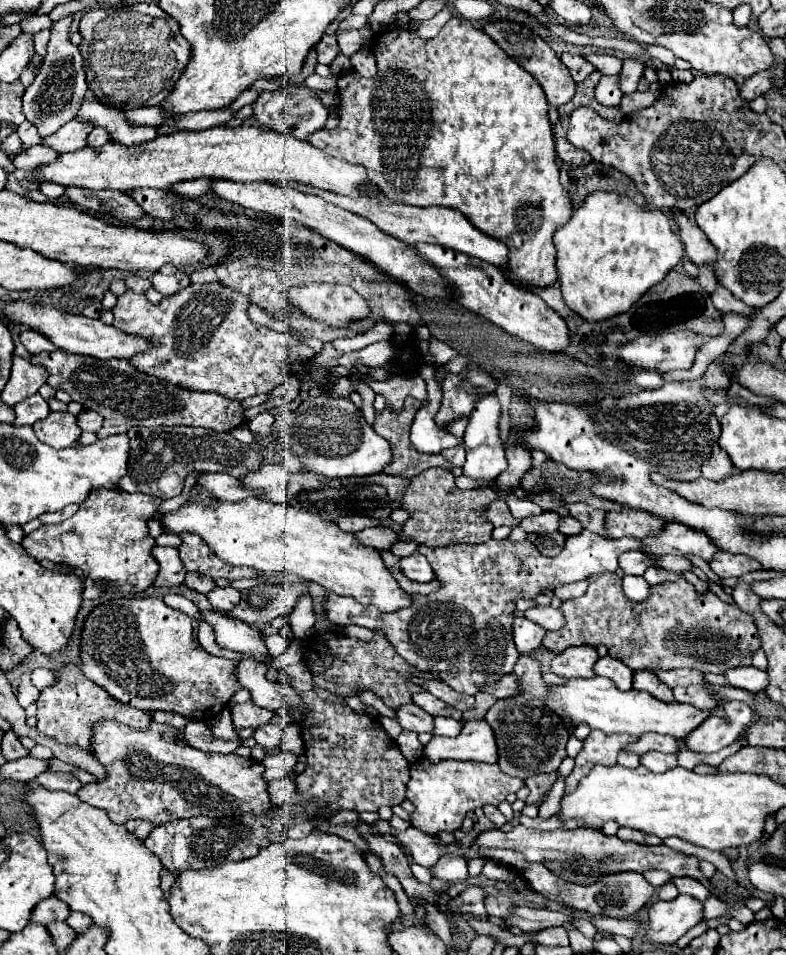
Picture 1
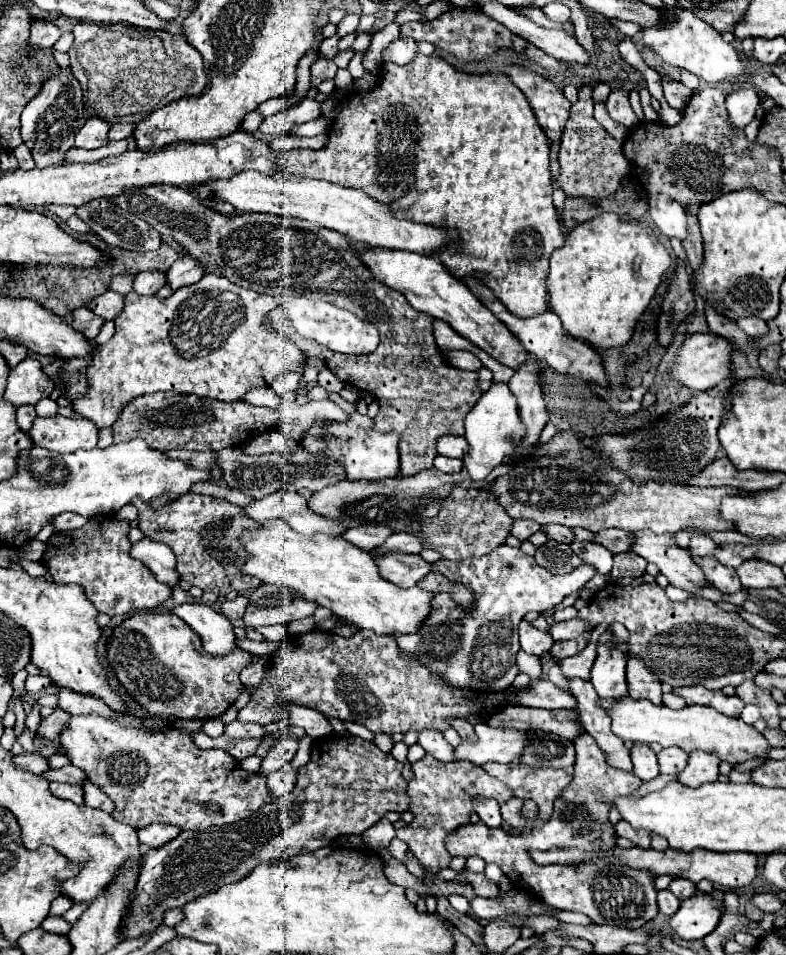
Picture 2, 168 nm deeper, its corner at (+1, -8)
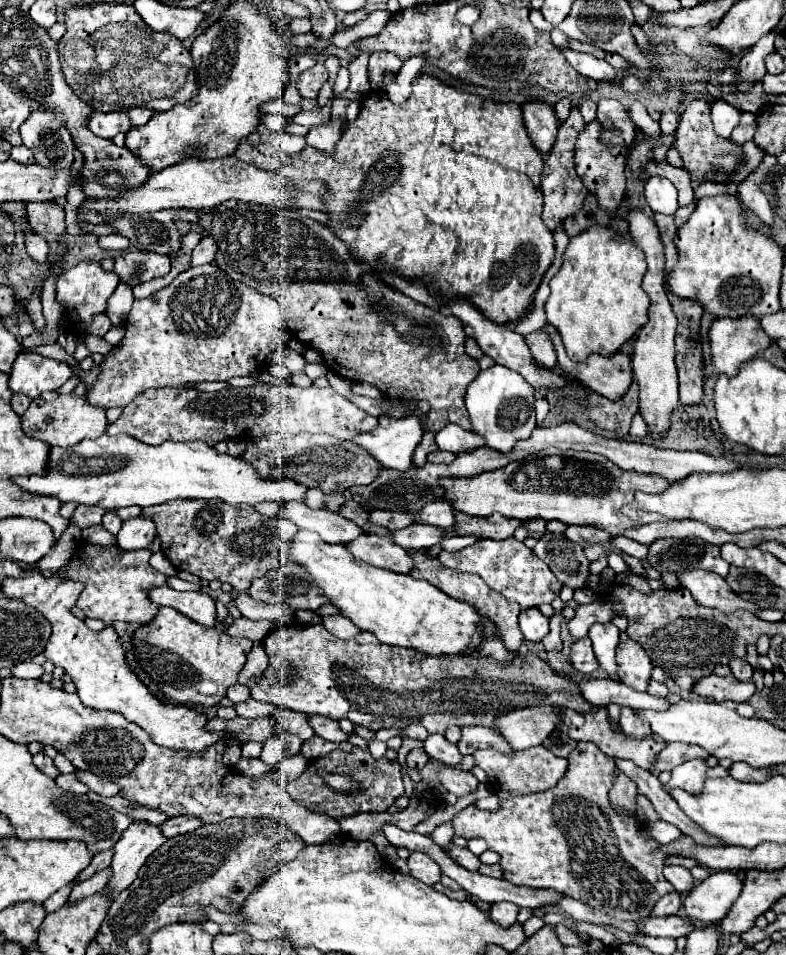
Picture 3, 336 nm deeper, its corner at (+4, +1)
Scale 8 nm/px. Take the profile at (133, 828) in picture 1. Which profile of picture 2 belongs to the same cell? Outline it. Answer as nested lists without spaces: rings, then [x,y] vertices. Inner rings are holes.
[[[150,824],[142,830],[138,830],[138,838],[140,838],[140,844],[144,848],[160,848],[166,842],[174,840],[180,832],[182,830],[178,826],[172,826],[172,824]]]

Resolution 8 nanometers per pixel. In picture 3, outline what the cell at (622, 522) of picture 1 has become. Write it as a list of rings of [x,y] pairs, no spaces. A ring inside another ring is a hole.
[[[703,569],[679,571],[677,577],[679,577],[681,585],[691,591],[695,601],[699,601],[699,605],[713,607],[723,613],[731,613],[735,609],[757,611],[757,605],[743,601],[735,593],[731,593],[731,587],[727,585],[727,581],[711,571],[703,571]]]

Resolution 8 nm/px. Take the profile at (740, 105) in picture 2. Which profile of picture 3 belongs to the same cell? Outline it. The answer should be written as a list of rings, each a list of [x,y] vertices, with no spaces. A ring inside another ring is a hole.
[[[717,99],[711,107],[711,117],[713,117],[715,133],[721,137],[729,137],[731,131],[739,125],[741,111],[737,107],[733,107],[731,103],[727,103],[725,99]]]

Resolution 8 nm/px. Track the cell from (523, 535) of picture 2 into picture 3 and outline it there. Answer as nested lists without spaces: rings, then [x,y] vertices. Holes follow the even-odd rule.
[[[537,517],[537,519],[531,519],[531,521],[523,521],[521,527],[525,527],[531,537],[537,535],[537,539],[541,539],[543,533],[545,533],[545,523],[547,523],[547,521],[543,521],[543,519]]]

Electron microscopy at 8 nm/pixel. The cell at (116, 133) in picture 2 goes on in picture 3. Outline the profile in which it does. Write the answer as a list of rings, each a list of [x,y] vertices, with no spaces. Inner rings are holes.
[[[133,107],[129,111],[129,121],[131,121],[131,125],[145,125],[151,115],[153,115],[153,111],[147,107]]]

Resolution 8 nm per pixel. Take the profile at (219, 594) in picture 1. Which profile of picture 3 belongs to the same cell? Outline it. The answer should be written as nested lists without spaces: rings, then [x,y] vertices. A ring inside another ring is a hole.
[[[237,593],[233,597],[233,601],[235,601],[235,607],[241,611],[241,615],[247,617],[247,619],[271,619],[271,621],[277,621],[279,617],[293,613],[283,603],[281,605],[277,605],[277,603],[275,605],[267,605],[267,603],[251,599],[249,593]]]

